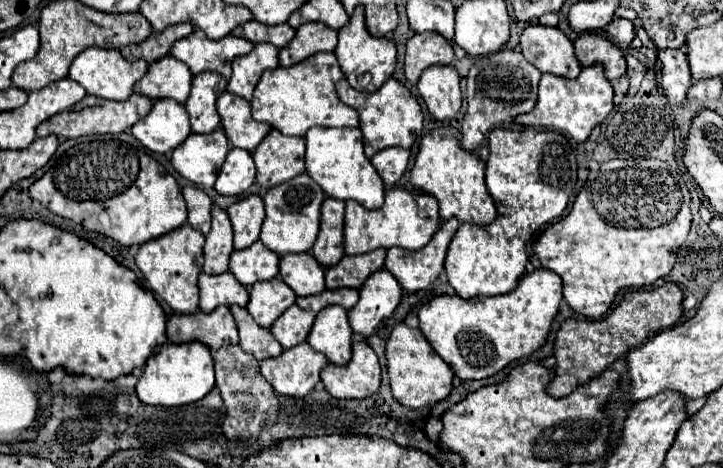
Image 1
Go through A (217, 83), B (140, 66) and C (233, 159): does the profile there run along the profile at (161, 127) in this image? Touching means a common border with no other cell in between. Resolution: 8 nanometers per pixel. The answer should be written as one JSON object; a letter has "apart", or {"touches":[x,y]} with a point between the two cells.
{"A":{"touches":[188,117]},"B":"apart","C":"apart"}

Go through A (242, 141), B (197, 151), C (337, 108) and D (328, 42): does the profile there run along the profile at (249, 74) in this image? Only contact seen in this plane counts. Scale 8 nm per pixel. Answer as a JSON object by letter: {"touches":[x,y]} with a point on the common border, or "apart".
{"A":{"touches":[238,95]},"B":"apart","C":{"touches":[259,80]},"D":{"touches":[278,56]}}

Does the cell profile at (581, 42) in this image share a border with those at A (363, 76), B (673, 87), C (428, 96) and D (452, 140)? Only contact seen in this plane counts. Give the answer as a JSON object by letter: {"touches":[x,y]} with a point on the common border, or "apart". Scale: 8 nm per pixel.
{"A":"apart","B":"apart","C":"apart","D":"apart"}

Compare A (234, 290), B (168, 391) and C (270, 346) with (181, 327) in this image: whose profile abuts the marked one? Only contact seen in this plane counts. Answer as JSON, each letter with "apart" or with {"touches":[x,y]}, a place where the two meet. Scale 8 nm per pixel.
{"A":{"touches":[214,309]},"B":{"touches":[191,341]},"C":{"touches":[235,323]}}

